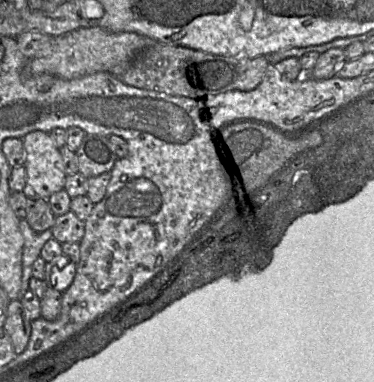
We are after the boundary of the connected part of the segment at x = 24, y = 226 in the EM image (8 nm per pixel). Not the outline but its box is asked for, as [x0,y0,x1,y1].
[19,218,52,292]

